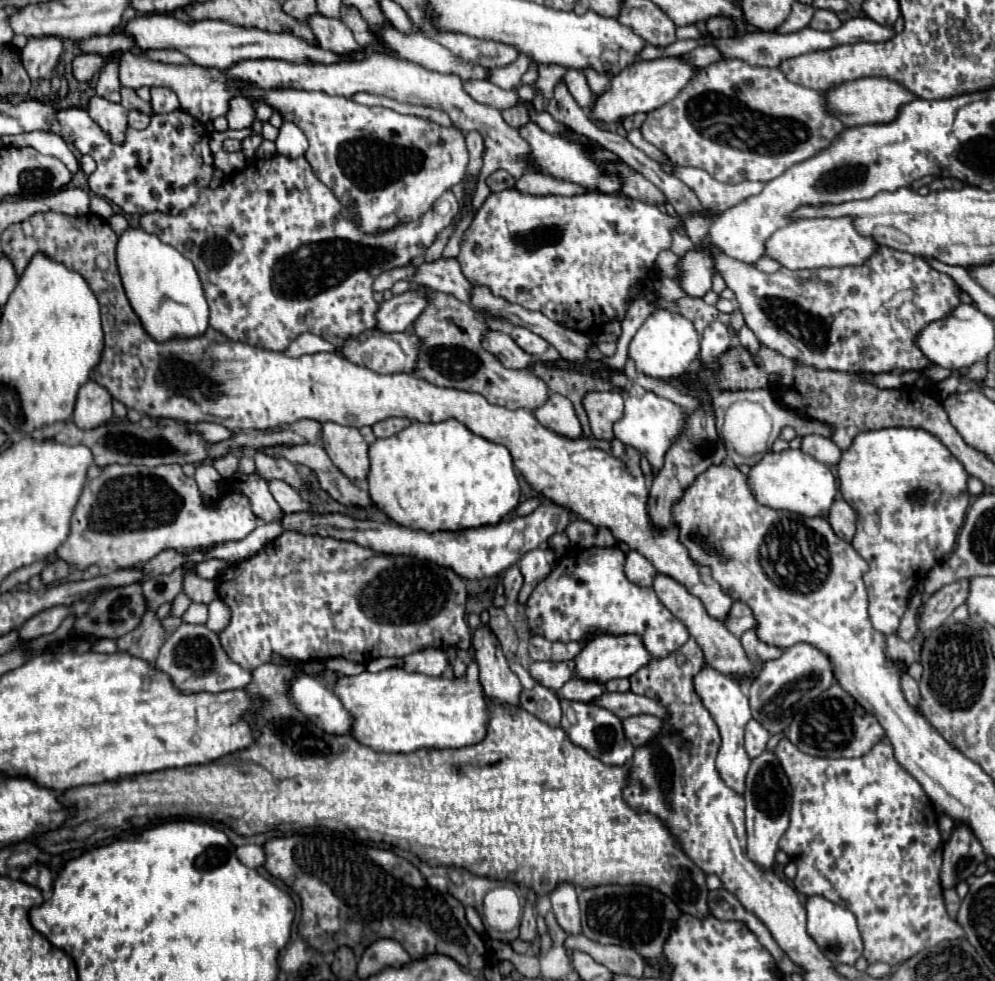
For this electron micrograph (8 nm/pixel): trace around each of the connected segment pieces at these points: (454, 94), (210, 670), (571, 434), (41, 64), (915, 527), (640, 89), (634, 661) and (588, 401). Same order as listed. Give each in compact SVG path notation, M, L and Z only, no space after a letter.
M371 51L369 59L363 59L361 63L331 63L329 67L321 65L309 65L309 63L285 63L281 59L255 59L255 61L241 61L227 69L227 75L239 81L247 81L261 89L305 89L305 91L325 91L329 95L343 95L351 97L359 91L367 91L373 95L385 95L399 103L411 103L411 105L429 105L435 109L445 111L451 117L451 123L459 127L461 131L479 131L485 141L485 157L481 167L481 179L477 179L477 189L473 197L473 209L479 209L481 203L489 197L489 187L485 179L495 173L497 169L503 169L511 173L515 179L521 179L521 175L533 167L533 157L529 151L529 143L519 135L517 129L509 127L501 113L493 107L485 107L471 99L465 89L463 81L449 73L435 73L429 71L417 63L409 63L405 59L397 59L385 53Z
M181 623L181 627L165 639L159 657L155 661L155 667L159 671L165 671L171 677L173 685L185 695L203 691L221 693L229 689L243 689L251 681L251 671L245 671L241 665L233 663L223 651L217 633L209 631L205 625Z
M559 393L551 395L549 401L541 405L533 415L543 427L549 427L549 431L557 431L557 435L565 435L567 439L583 437L583 429L575 415L573 403L569 403L569 399Z
M39 37L27 41L25 49L21 49L21 63L33 83L47 79L51 75L59 61L61 51L63 45L61 39L57 37Z
M905 427L859 433L853 445L841 455L837 467L841 493L845 501L857 511L857 533L853 547L869 563L869 571L863 579L869 591L871 623L877 631L893 635L897 633L899 621L905 613L911 589L923 583L931 567L945 559L955 547L955 539L965 521L965 511L971 499L967 491L969 473L935 435L925 429Z
M657 57L651 61L637 59L633 65L623 69L611 79L611 87L595 101L591 119L595 121L619 121L635 113L649 113L669 101L673 101L679 91L693 79L699 69L689 65L685 57Z
M599 635L591 639L579 655L573 657L575 667L573 667L573 677L581 681L597 681L605 683L615 677L631 677L635 671L641 669L641 665L647 665L651 661L647 649L643 647L641 639L635 635L623 635L623 637L613 637L613 635Z
M613 391L589 393L583 403L589 415L593 435L597 439L613 441L613 423L623 417L623 397Z

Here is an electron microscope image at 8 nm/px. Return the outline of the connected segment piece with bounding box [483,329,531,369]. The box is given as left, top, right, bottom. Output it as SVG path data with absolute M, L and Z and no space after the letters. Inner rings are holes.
M495 329L485 331L485 339L483 339L483 347L493 353L505 367L511 369L525 369L531 365L531 355L525 353L521 347L517 347L517 343Z

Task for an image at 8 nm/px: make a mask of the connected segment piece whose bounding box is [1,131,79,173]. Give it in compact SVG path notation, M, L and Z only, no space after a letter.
M33 131L33 133L21 133L21 135L3 135L1 141L5 145L13 147L33 147L43 155L55 155L59 157L71 173L79 171L79 161L71 153L71 149L65 145L65 141L59 135L53 135L53 131Z

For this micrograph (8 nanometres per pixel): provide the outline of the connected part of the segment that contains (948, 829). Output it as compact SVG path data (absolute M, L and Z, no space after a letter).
M945 814L939 816L938 827L943 842L946 842L949 839L954 826L955 823L949 816Z

